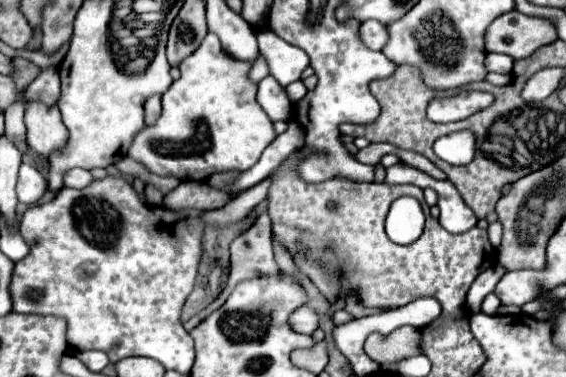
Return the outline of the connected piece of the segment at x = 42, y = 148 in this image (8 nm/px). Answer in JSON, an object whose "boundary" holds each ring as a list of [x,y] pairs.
{"boundary":[[[42,101],[26,103],[24,123],[28,129],[28,145],[46,157],[66,143],[66,127],[56,105],[46,105]]]}

